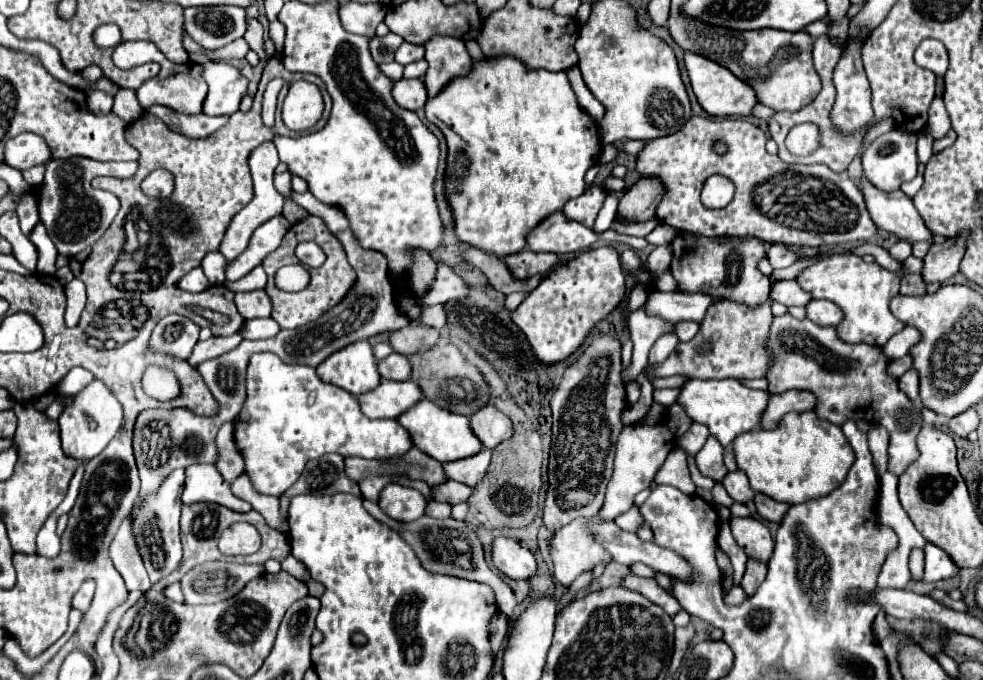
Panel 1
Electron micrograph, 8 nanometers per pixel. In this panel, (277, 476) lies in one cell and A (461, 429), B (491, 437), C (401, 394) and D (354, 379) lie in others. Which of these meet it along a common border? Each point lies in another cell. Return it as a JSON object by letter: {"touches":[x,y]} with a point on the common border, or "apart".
{"A":{"touches":[406,431]},"B":"apart","C":{"touches":[367,415]},"D":{"touches":[333,383]}}

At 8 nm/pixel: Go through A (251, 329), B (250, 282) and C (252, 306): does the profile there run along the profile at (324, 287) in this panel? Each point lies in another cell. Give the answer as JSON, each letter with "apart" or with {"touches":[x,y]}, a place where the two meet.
{"A":{"touches":[276,322]},"B":{"touches":[266,275]},"C":{"touches":[270,301]}}

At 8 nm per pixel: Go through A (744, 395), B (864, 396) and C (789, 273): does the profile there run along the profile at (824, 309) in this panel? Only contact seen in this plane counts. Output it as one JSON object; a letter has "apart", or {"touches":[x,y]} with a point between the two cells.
{"A":"apart","B":{"touches":[818,324]},"C":"apart"}

